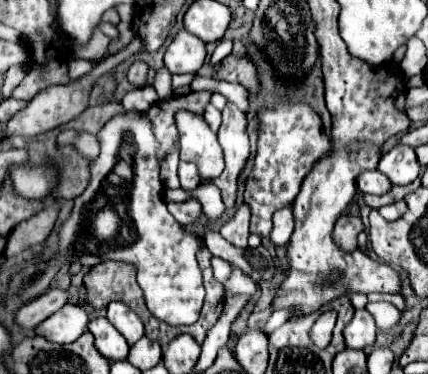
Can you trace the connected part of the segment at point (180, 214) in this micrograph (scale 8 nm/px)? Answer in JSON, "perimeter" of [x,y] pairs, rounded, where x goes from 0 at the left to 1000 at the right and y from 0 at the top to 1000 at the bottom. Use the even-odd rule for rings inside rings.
{"perimeter":[[[437,532],[423,543],[393,540],[390,556],[423,602],[442,602],[470,580],[470,543],[460,532]]]}

